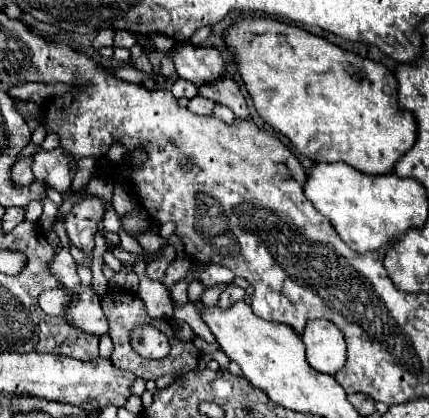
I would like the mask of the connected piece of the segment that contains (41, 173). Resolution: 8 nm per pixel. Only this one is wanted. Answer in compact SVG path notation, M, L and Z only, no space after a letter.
M61 147L53 151L39 149L33 155L33 175L35 179L47 181L47 185L57 189L59 193L65 193L71 189L73 181L71 157Z

